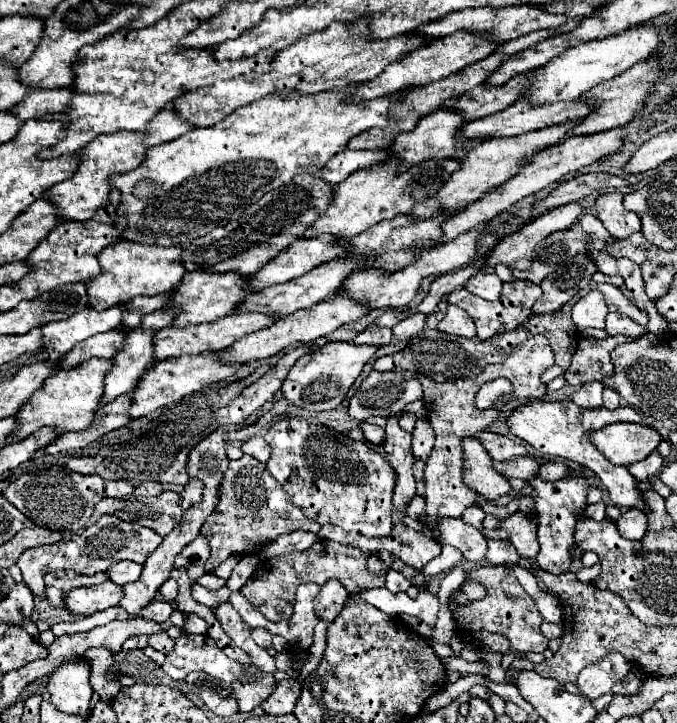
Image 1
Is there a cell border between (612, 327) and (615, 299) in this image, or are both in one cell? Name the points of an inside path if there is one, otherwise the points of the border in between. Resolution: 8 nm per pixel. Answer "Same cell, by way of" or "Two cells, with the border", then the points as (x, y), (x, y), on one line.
Two cells, with the border (609, 312), (627, 315), (630, 319), (632, 319), (632, 321), (635, 321), (636, 323), (639, 323), (640, 325), (647, 327)

